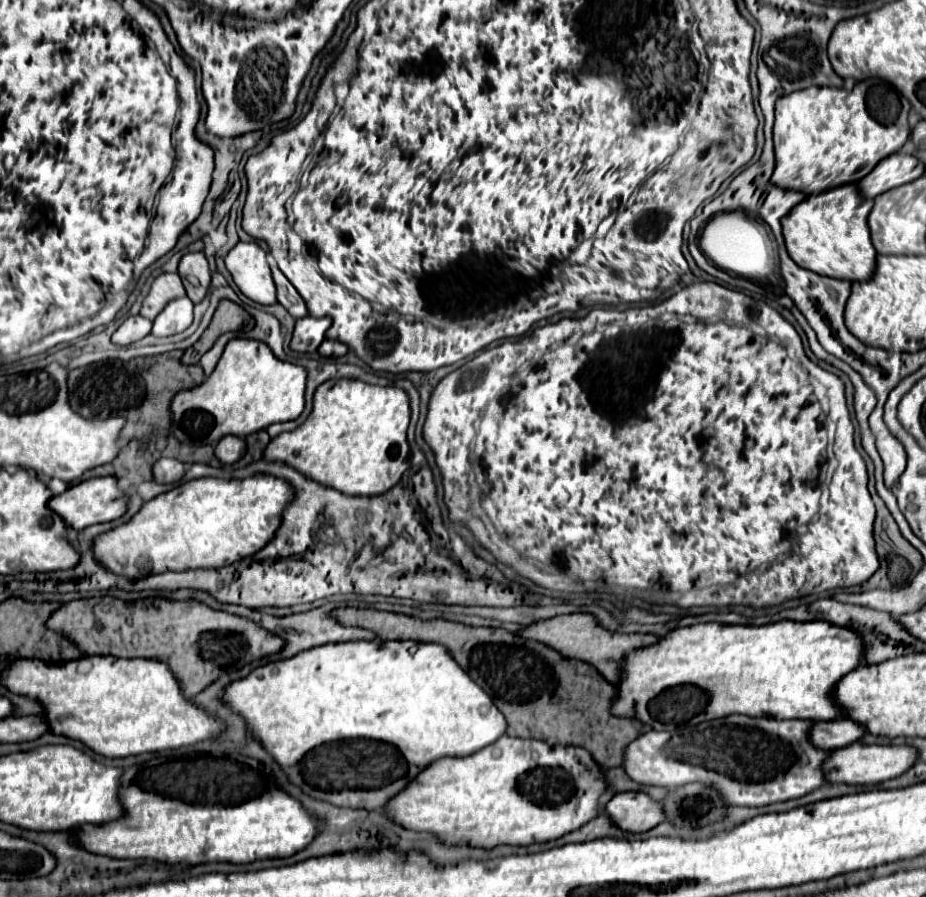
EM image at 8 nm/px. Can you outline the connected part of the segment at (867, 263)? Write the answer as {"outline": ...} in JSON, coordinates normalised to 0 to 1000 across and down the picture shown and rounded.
{"outline":[[[908,206],[884,217],[871,220],[843,244],[846,264],[854,289],[882,307],[936,313],[945,302],[945,275],[941,273],[936,240],[943,231],[941,222],[932,222],[925,206]]]}

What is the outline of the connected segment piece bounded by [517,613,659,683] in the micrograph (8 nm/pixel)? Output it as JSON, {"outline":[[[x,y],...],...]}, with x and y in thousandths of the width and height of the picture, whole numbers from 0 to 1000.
{"outline":[[[619,683],[619,686],[602,686],[589,692],[580,692],[573,695],[565,701],[558,703],[563,710],[567,712],[576,712],[582,715],[599,726],[604,726],[608,730],[608,735],[623,735],[623,737],[632,737],[636,741],[640,741],[658,761],[666,761],[668,759],[668,746],[673,741],[673,732],[677,730],[677,726],[681,724],[690,724],[690,721],[699,721],[710,717],[712,710],[707,708],[692,708],[692,706],[658,706],[656,701],[647,699],[640,686],[634,683]]]}

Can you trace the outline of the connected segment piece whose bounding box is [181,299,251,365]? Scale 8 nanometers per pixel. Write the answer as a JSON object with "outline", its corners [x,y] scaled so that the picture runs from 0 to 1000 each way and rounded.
{"outline":[[[241,333],[241,336],[237,338],[237,342],[234,342],[234,347],[232,347],[232,351],[230,351],[230,356],[228,356],[228,360],[226,360],[226,365],[221,367],[221,371],[217,373],[217,378],[208,385],[211,391],[206,391],[206,387],[200,389],[200,394],[198,394],[198,398],[195,398],[195,405],[198,405],[198,407],[211,407],[211,405],[215,405],[217,396],[228,389],[228,385],[234,380],[237,373],[241,373],[241,371],[245,371],[245,369],[256,369],[256,367],[260,367],[269,356],[271,356],[271,353],[269,353],[269,349],[267,349],[265,344],[260,344],[260,342],[258,342],[256,338],[252,338],[252,336]]]}

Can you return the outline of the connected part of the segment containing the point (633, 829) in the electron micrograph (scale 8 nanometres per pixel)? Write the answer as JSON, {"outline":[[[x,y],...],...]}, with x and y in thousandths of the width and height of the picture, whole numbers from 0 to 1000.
{"outline":[[[690,882],[662,886],[662,891],[653,895],[651,904],[664,922],[677,929],[694,929],[716,915],[714,897]]]}

